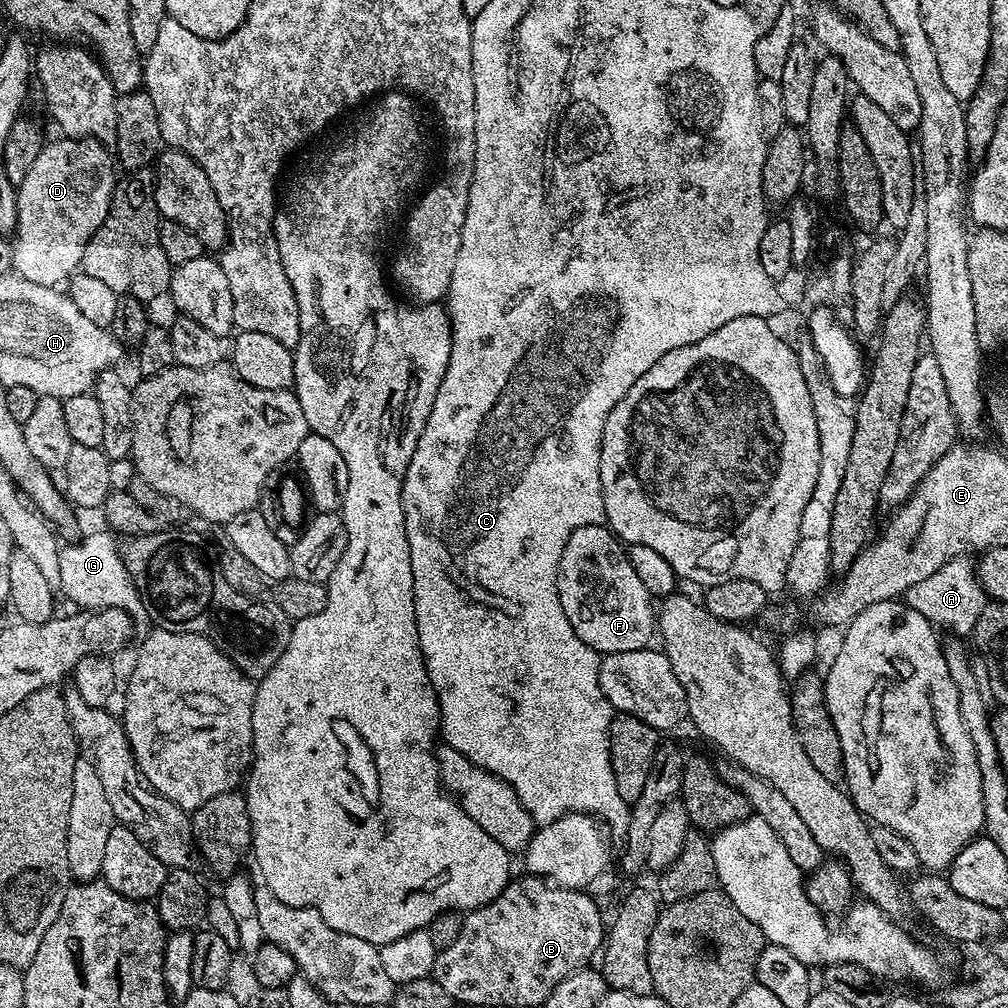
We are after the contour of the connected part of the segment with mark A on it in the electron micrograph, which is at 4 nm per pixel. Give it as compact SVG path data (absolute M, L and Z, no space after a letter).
M965 556L952 559L942 566L941 570L936 570L921 582L916 582L904 595L905 603L922 614L935 627L944 626L962 638L971 635L979 615L988 603L987 592L980 584L973 561L972 564L970 561L971 559Z

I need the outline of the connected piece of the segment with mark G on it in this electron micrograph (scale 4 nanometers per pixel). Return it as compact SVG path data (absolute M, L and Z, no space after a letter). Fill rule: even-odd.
M109 531L92 532L78 544L61 547L59 554L59 591L82 610L118 608L129 612L133 621L145 621L147 616L140 604L137 588L129 576L123 555Z

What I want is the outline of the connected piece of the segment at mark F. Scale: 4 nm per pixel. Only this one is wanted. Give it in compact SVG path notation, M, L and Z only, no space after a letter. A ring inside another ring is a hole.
M604 524L582 526L582 530L574 530L574 534L570 534L570 542L566 542L566 550L562 550L562 562L558 566L558 598L562 602L562 610L566 610L566 618L570 618L570 626L578 634L578 638L582 638L582 642L586 642L586 646L590 646L598 653L607 654L610 652L625 652L626 650L642 650L653 643L652 636L654 640L654 629L658 624L657 617L654 615L654 597L648 593L646 586L642 586L634 566L630 566L630 558L625 545L621 543L616 533Z

